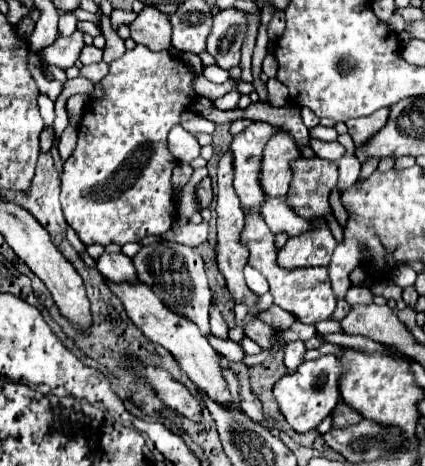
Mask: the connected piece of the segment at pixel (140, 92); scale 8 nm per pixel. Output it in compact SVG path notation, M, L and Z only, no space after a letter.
M136 44L136 48L126 50L122 58L110 62L110 72L100 82L104 96L100 100L92 100L86 108L78 126L78 144L72 156L64 162L62 172L62 212L68 226L74 228L86 246L108 246L112 242L124 246L128 242L140 242L150 234L160 236L172 228L176 214L172 170L178 162L168 150L166 138L190 104L200 98L194 90L196 78L198 74L168 50L152 52L142 44Z

